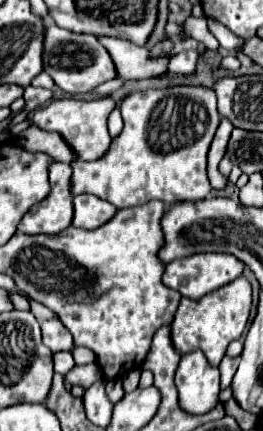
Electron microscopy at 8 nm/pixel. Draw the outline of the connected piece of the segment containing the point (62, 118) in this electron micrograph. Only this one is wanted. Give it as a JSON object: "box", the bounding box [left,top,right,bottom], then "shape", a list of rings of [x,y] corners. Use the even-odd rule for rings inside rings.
{"box":[32,96,116,162],"shape":[[[110,96],[92,100],[92,102],[74,100],[74,98],[52,100],[50,104],[36,110],[36,114],[32,116],[32,124],[36,124],[42,130],[60,132],[64,140],[70,144],[70,148],[74,148],[74,152],[78,154],[78,160],[90,162],[90,160],[100,160],[110,148],[112,138],[108,134],[108,116],[114,108],[116,108],[116,102]]]}

